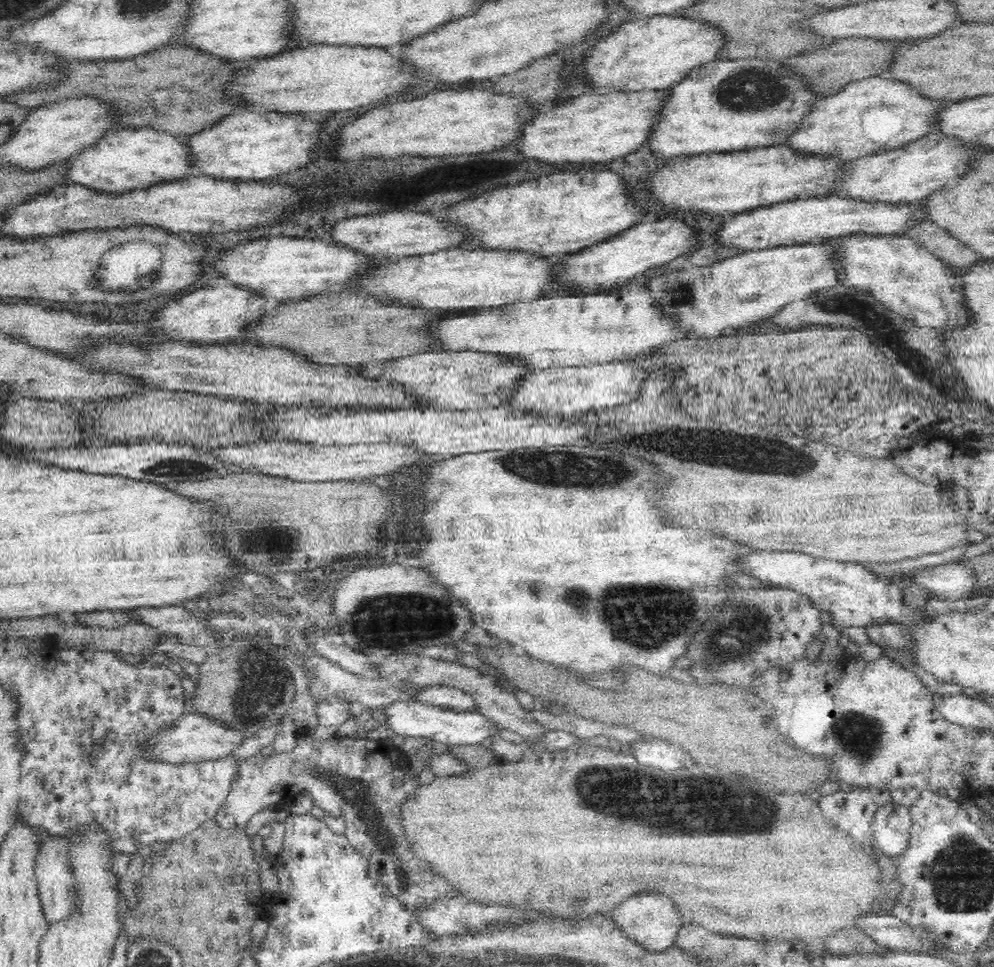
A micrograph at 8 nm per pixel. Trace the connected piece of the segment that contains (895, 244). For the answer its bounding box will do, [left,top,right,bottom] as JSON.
[829,235,972,332]

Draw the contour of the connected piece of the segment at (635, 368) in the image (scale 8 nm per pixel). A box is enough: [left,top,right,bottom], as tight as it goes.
[507,361,652,417]

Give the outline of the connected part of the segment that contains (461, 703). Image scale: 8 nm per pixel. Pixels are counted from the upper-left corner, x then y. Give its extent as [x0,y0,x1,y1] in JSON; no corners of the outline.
[416,685,478,712]

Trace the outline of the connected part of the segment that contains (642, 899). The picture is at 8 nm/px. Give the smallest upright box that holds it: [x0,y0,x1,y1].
[614,894,687,951]

